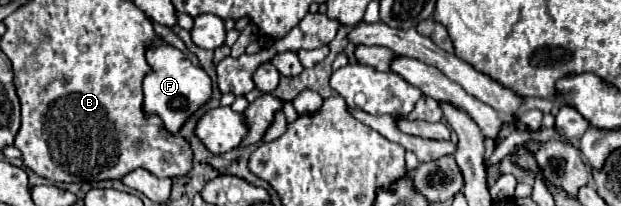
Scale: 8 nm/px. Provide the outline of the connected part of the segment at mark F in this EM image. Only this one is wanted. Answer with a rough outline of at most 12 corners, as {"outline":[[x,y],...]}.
{"outline":[[146,45],[144,115],[168,133],[212,95],[206,71]]}

